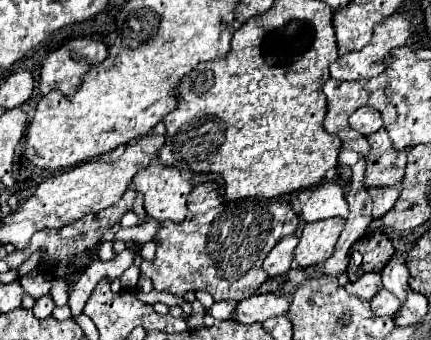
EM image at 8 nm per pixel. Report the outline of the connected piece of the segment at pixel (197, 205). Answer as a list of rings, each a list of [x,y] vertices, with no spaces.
[[[215,181],[193,187],[187,207],[189,213],[185,221],[161,223],[155,237],[155,261],[143,261],[141,265],[141,275],[149,277],[157,291],[185,295],[187,291],[203,289],[211,293],[215,301],[241,301],[251,297],[255,289],[267,281],[267,273],[261,269],[263,259],[281,239],[293,235],[299,225],[299,215],[287,201],[227,201],[223,187]]]

